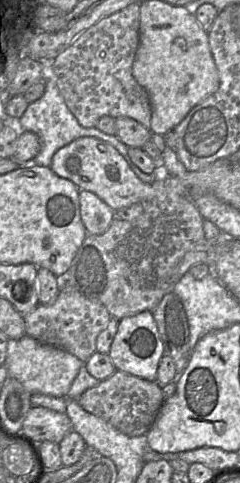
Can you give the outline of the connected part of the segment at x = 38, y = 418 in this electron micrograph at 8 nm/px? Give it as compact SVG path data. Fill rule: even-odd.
M32 407L22 424L22 432L37 442L59 444L70 431L72 424L66 413L44 407Z

